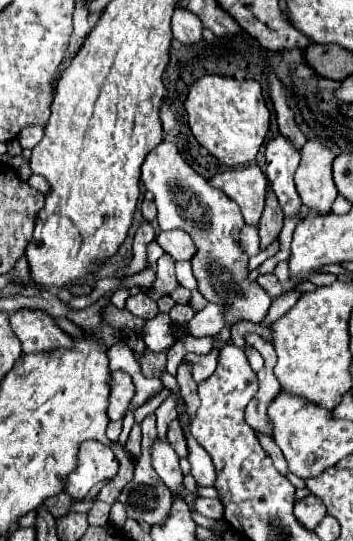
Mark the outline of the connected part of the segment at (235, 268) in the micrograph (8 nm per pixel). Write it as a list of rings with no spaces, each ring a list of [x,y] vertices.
[[[160,143],[154,151],[146,155],[142,165],[142,183],[154,193],[154,203],[158,207],[158,227],[162,231],[182,229],[192,235],[198,253],[192,259],[192,271],[198,279],[200,293],[210,303],[226,303],[226,323],[236,321],[254,321],[260,323],[272,303],[270,295],[258,285],[248,281],[246,263],[248,257],[238,245],[238,233],[244,227],[240,207],[216,187],[198,175],[188,161],[178,153],[174,143]]]

